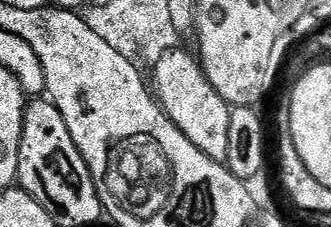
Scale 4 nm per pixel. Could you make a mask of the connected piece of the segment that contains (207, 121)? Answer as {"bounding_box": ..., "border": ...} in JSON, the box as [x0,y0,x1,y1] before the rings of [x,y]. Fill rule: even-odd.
{"bounding_box":[151,48,233,163],"border":[[[183,48],[166,52],[166,56],[158,60],[151,74],[154,97],[165,116],[180,129],[182,136],[186,136],[186,140],[190,140],[190,144],[194,144],[194,148],[198,148],[198,152],[202,152],[210,160],[227,163],[226,152],[230,148],[230,116],[233,107],[222,100],[222,96],[218,96],[218,92],[205,76],[197,55],[187,54]]]}

